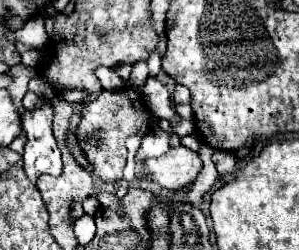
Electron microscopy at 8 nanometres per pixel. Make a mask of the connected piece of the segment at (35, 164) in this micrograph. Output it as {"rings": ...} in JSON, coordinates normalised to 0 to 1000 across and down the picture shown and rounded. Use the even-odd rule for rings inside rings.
{"rings":[[[107,312],[100,336],[94,336],[94,352],[114,360],[114,368],[134,384],[120,432],[114,432],[107,448],[87,448],[87,456],[74,464],[74,512],[80,512],[80,536],[94,544],[87,584],[80,584],[80,624],[74,624],[74,640],[80,640],[87,704],[94,704],[100,728],[114,736],[144,696],[181,708],[197,704],[207,688],[207,640],[201,640],[201,600],[194,600],[194,584],[187,584],[187,560],[181,560],[181,544],[174,544],[174,432],[161,424],[161,384],[174,384],[181,360],[167,352],[161,328],[147,336],[140,312]]]}

